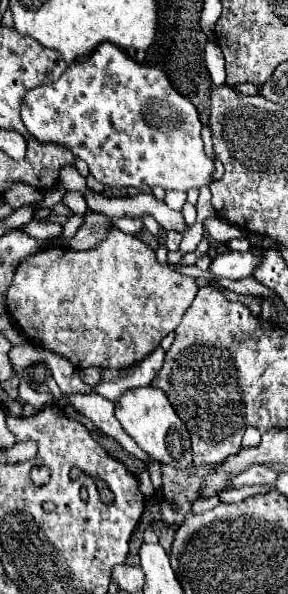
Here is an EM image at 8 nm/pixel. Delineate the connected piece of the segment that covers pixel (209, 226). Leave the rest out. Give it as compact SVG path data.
M211 215L205 219L205 229L211 233L211 237L215 241L221 241L221 243L227 243L231 239L241 239L245 233L237 227L237 225L231 225L229 221L221 221L219 215Z

